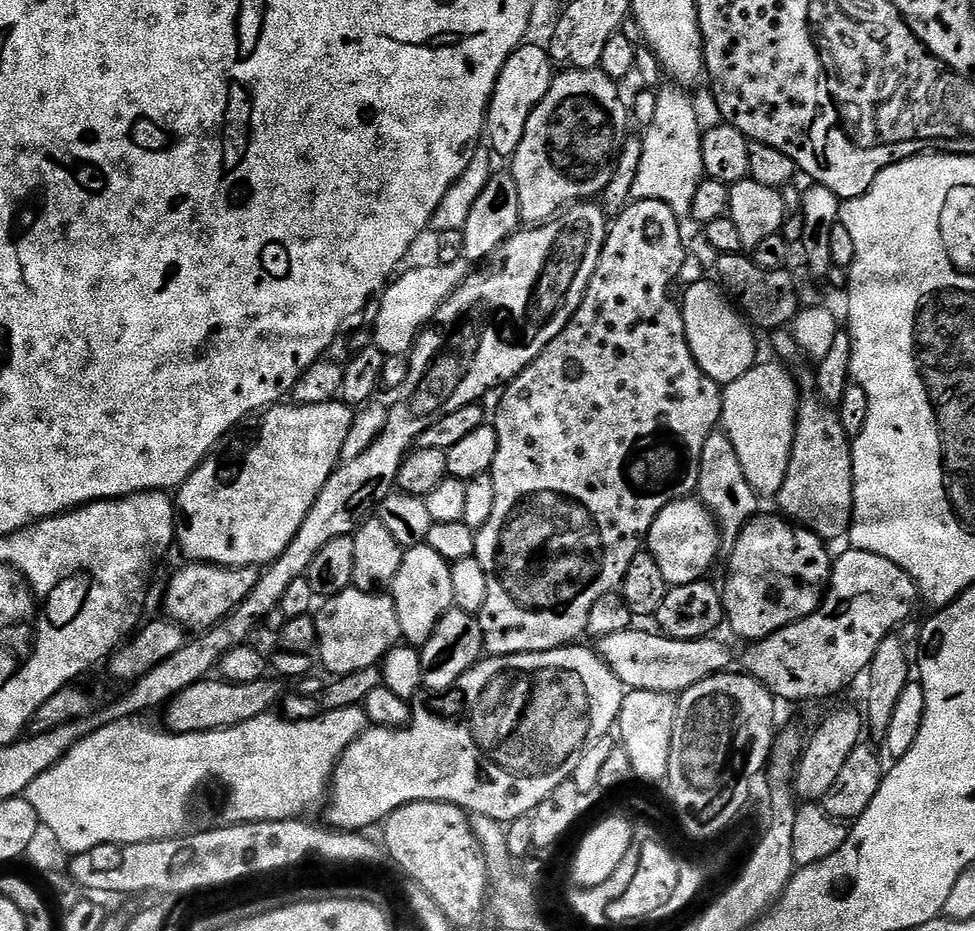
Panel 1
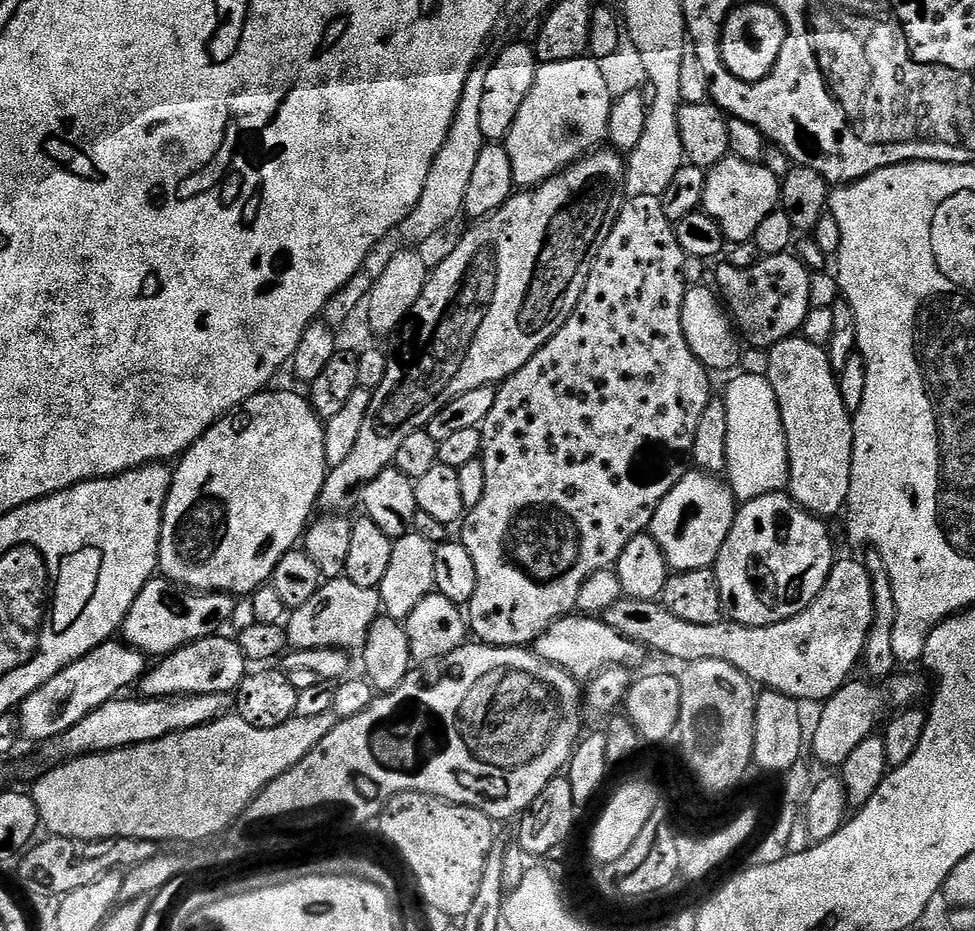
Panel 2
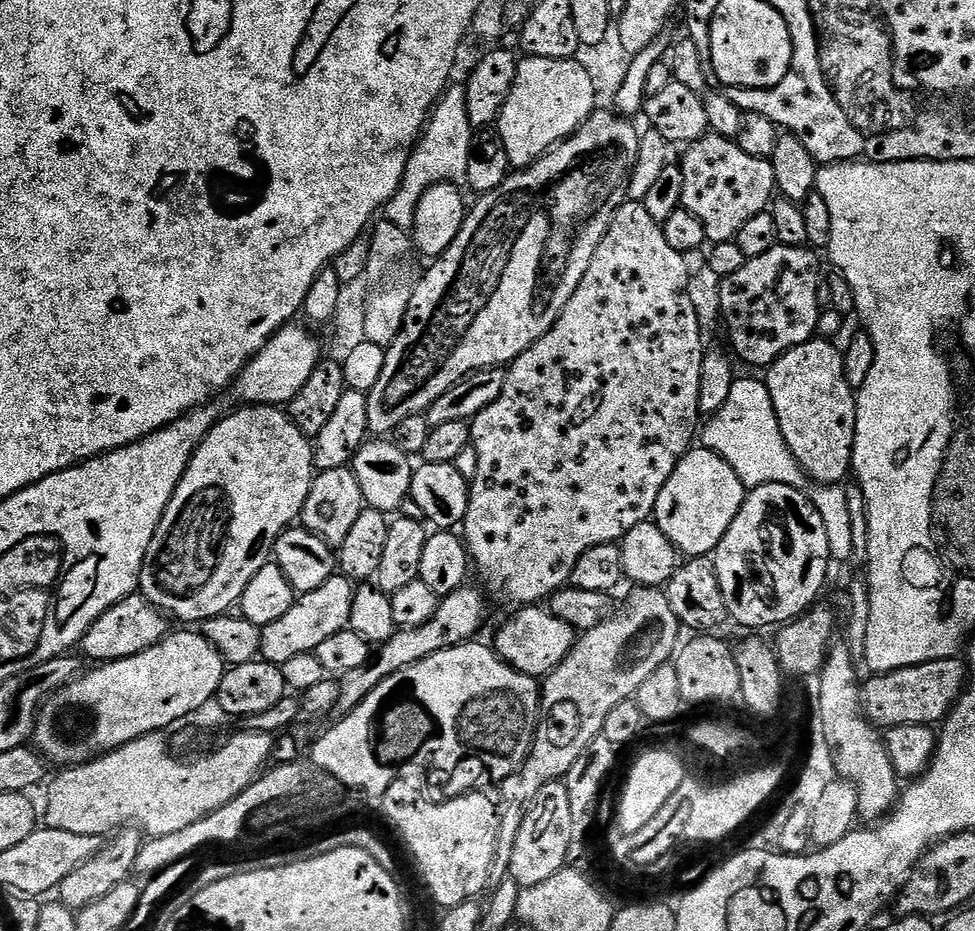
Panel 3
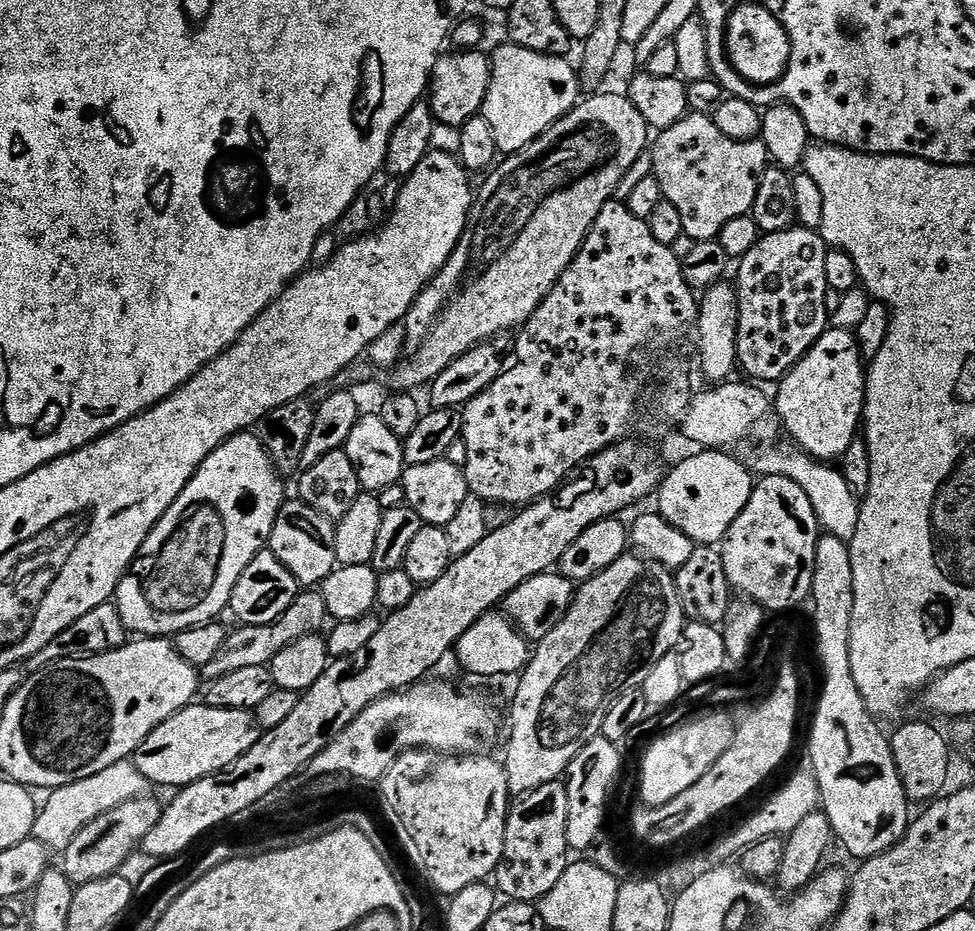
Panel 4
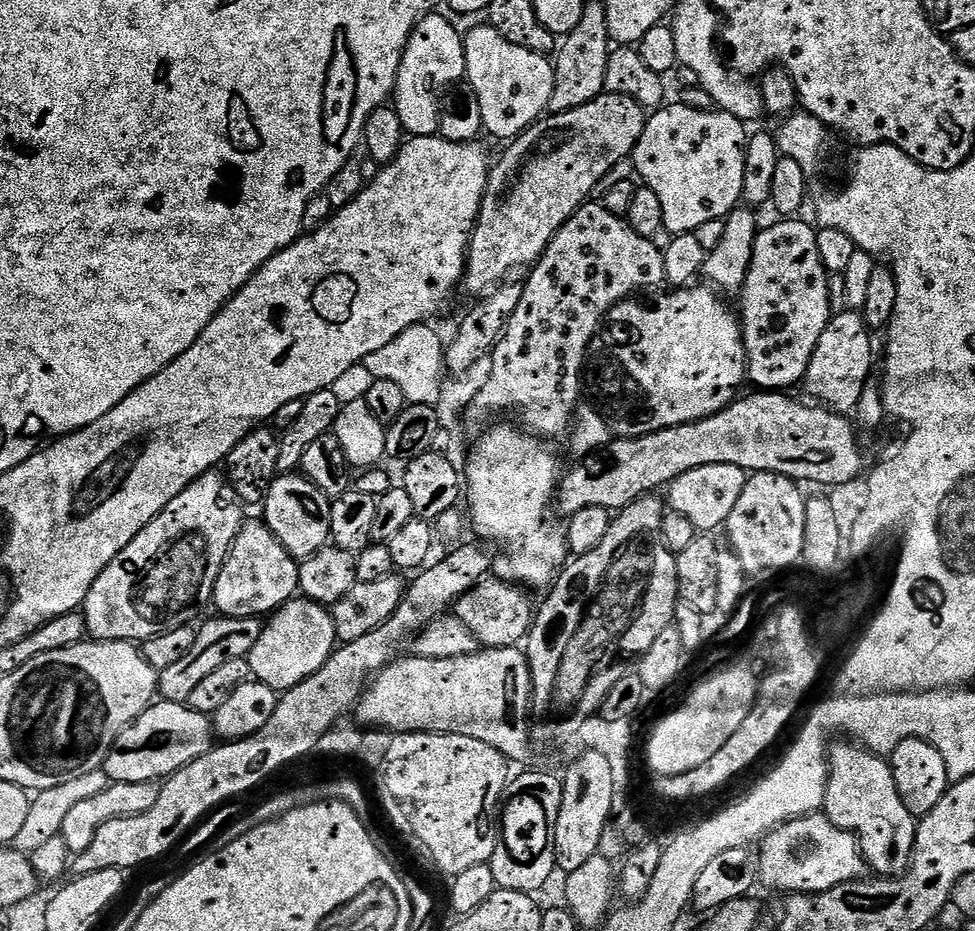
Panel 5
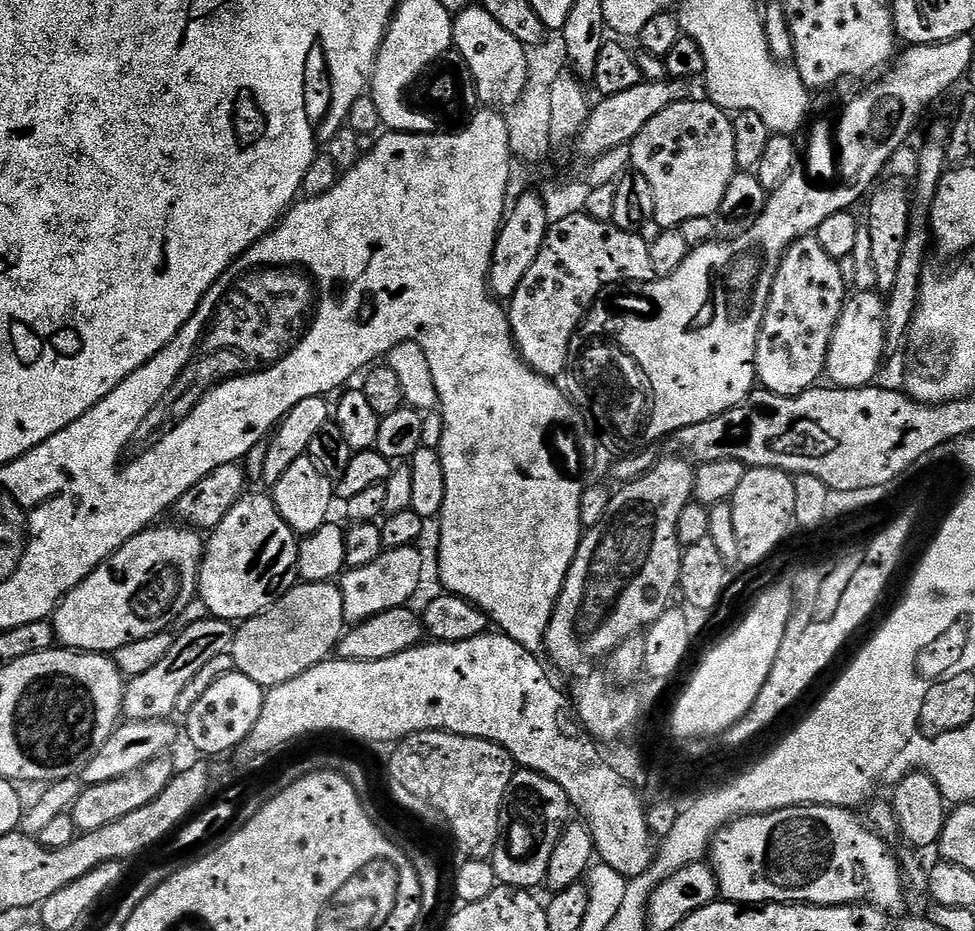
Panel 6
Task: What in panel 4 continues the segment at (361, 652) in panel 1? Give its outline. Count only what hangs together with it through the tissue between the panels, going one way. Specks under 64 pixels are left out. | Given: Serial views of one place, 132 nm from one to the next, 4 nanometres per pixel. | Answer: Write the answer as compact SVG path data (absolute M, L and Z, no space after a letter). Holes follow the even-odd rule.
M304 590L294 598L290 606L274 622L269 624L246 624L236 626L224 637L222 646L210 662L203 665L202 676L205 681L217 680L222 674L230 674L230 670L242 670L246 666L268 666L280 651L298 638L310 636L321 631L324 620L329 619L326 602L319 591Z

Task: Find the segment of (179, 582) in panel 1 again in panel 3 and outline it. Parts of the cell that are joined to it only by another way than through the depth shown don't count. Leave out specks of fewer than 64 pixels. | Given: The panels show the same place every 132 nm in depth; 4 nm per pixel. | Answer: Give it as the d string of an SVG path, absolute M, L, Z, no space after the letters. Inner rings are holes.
M133 594L122 602L110 606L90 630L81 638L78 652L85 661L107 662L130 658L134 654L142 654L142 650L150 650L150 646L159 644L170 631L170 620L159 608L155 608L145 596Z

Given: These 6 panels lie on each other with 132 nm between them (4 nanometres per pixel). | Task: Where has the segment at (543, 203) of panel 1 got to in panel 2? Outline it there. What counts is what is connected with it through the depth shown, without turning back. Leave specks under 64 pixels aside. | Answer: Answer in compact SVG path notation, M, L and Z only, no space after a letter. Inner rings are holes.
M583 55L566 62L540 64L536 69L534 86L530 86L530 94L526 94L526 102L522 102L522 110L518 110L518 118L514 118L514 126L510 126L506 137L513 185L527 190L545 184L569 164L575 164L589 152L597 151L608 138L613 99L612 91L606 86L606 78L602 78L600 62L595 58Z

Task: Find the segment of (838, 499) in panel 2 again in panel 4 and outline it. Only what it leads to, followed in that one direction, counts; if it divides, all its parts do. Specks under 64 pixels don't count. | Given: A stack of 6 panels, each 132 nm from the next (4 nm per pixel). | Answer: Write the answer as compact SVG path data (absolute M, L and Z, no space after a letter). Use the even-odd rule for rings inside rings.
M829 327L818 342L814 342L812 349L779 381L776 400L774 396L774 412L780 415L785 430L792 435L791 443L799 451L808 453L813 460L836 462L842 454L846 454L846 446L850 446L852 439L861 431L865 383L866 361L860 357L856 333Z

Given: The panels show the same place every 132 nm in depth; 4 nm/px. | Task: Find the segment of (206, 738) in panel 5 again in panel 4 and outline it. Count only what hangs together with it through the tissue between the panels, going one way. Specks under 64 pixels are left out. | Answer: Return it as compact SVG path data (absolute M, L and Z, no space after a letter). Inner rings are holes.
M193 702L162 722L136 747L130 763L142 774L149 785L161 784L164 788L179 790L198 782L203 776L223 772L234 763L262 735L251 711L222 710L203 702Z

